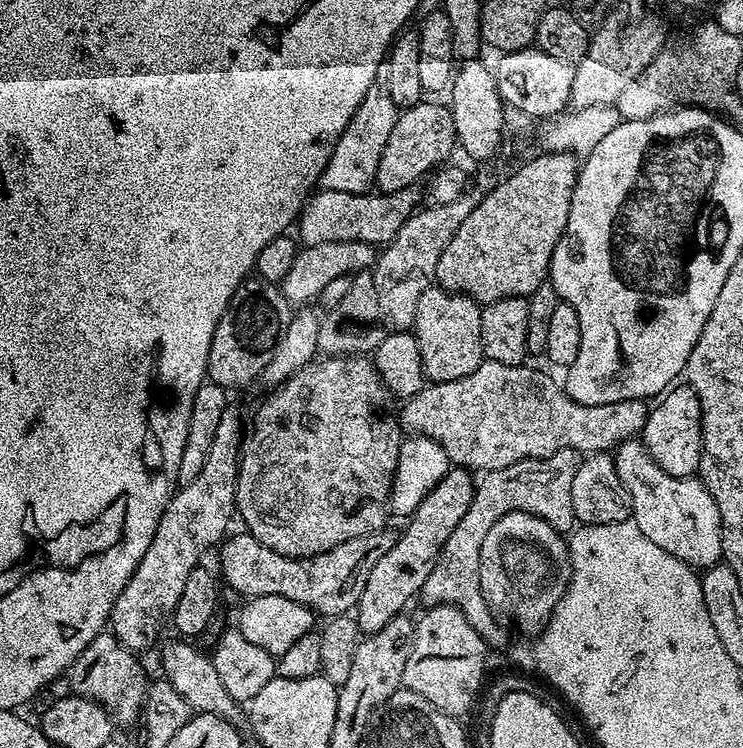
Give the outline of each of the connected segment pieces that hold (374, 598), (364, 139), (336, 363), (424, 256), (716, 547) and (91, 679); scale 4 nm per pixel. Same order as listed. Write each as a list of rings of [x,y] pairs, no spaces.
[[[451,467],[441,482],[438,482],[437,486],[434,486],[433,490],[426,494],[426,498],[409,515],[408,520],[410,522],[404,532],[399,533],[394,546],[374,564],[374,569],[371,570],[366,585],[363,586],[362,596],[354,609],[356,623],[359,625],[361,633],[365,635],[376,633],[392,621],[396,615],[401,615],[405,611],[404,606],[412,596],[415,597],[419,593],[421,586],[426,582],[426,578],[430,576],[430,570],[436,565],[436,560],[440,556],[441,548],[448,539],[449,533],[458,526],[458,522],[462,520],[463,515],[469,509],[474,492],[475,479],[473,475],[465,468]]]
[[[383,82],[372,84],[330,154],[330,162],[320,176],[323,190],[342,190],[346,194],[367,193],[376,183],[378,158],[382,158],[382,150],[386,150],[386,138],[390,138],[390,130],[394,130],[394,122],[398,122],[400,113],[401,109],[390,98],[390,90]]]
[[[367,355],[324,356],[298,370],[285,384],[277,384],[272,392],[256,408],[256,413],[246,424],[243,440],[240,441],[240,465],[238,466],[238,482],[236,483],[236,512],[244,519],[243,527],[248,535],[258,538],[262,546],[270,546],[283,556],[317,556],[323,552],[334,550],[334,546],[342,546],[342,542],[350,542],[350,538],[362,538],[362,534],[381,531],[385,527],[384,519],[390,516],[390,497],[394,470],[398,466],[398,450],[402,443],[402,429],[397,413],[388,405],[390,393],[382,382],[376,367]]]
[[[486,174],[475,176],[473,182],[452,202],[421,207],[403,224],[391,243],[379,253],[372,268],[375,288],[384,301],[385,319],[393,327],[406,330],[417,313],[418,300],[436,278],[438,259],[457,233],[459,226],[481,204],[482,198],[494,187],[494,180]]]
[[[636,438],[625,440],[620,444],[615,449],[614,459],[618,478],[622,478],[622,486],[626,486],[632,499],[630,518],[636,523],[638,530],[642,530],[642,534],[646,534],[650,538],[650,542],[654,542],[654,546],[662,546],[666,550],[666,554],[674,554],[674,558],[688,564],[693,570],[707,570],[714,567],[715,564],[721,563],[724,551],[722,550],[718,506],[699,478],[666,474],[666,470],[662,470],[662,466],[658,466],[654,462],[654,458],[650,458],[643,443]]]
[[[105,630],[91,640],[89,646],[78,656],[68,671],[71,691],[102,705],[117,725],[130,726],[139,721],[147,696],[148,677],[139,660],[117,639],[115,633]]]

